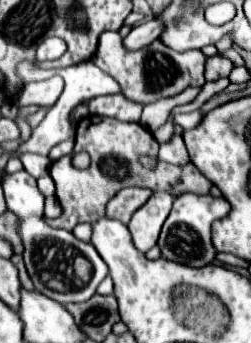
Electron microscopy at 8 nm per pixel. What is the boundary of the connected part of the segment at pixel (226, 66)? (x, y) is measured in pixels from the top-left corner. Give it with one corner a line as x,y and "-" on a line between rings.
216,54
206,60
206,80
218,80
222,76
228,76
232,68
234,64
224,54

